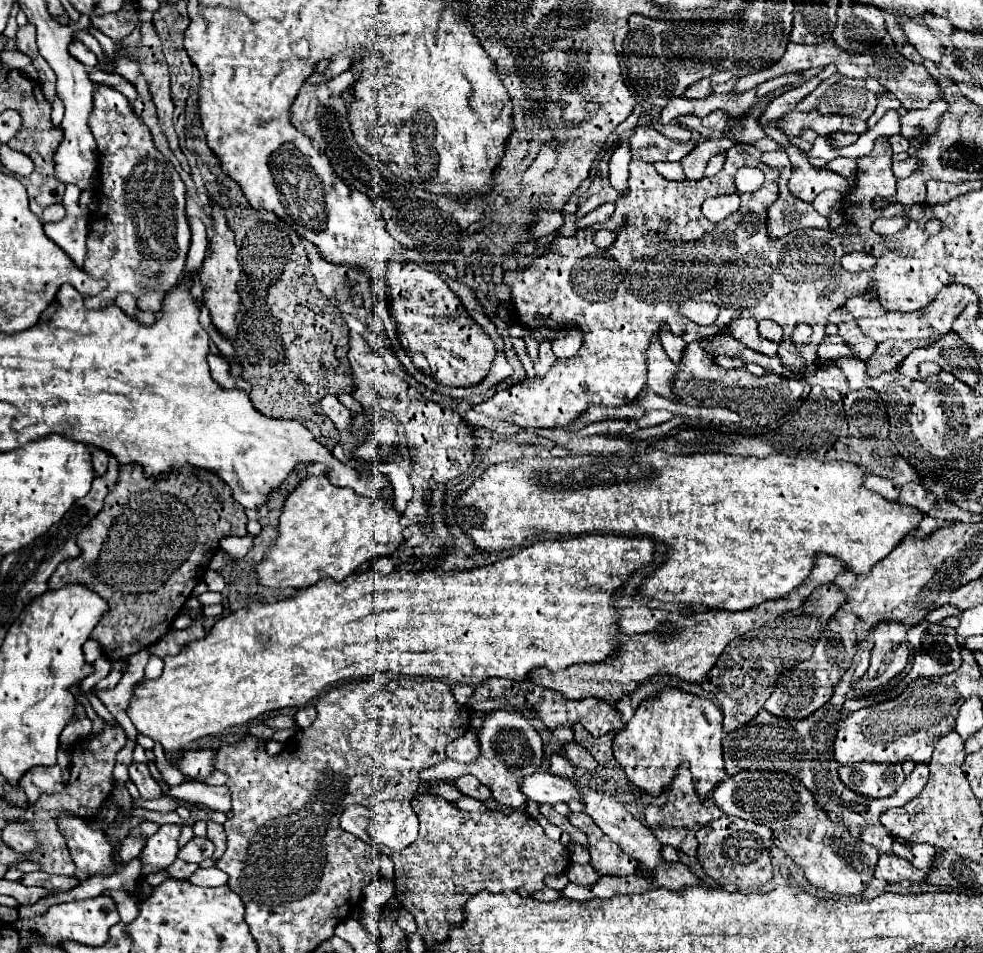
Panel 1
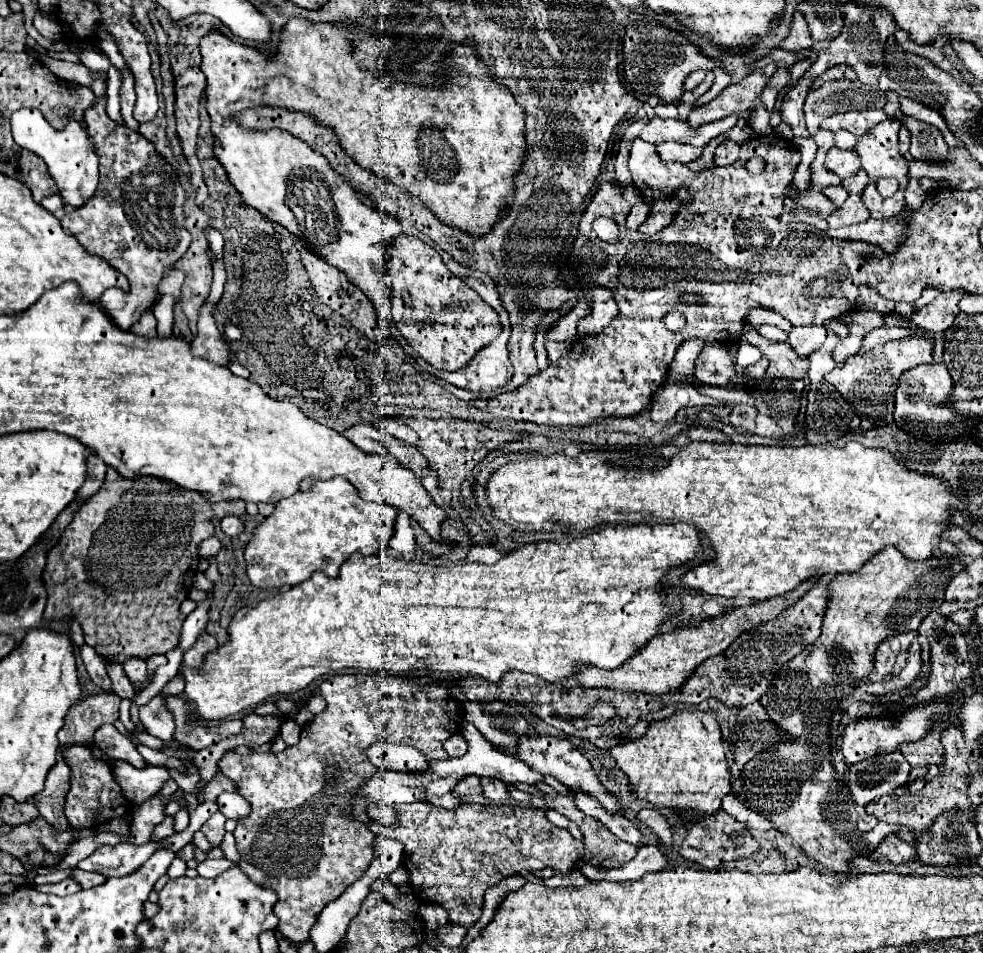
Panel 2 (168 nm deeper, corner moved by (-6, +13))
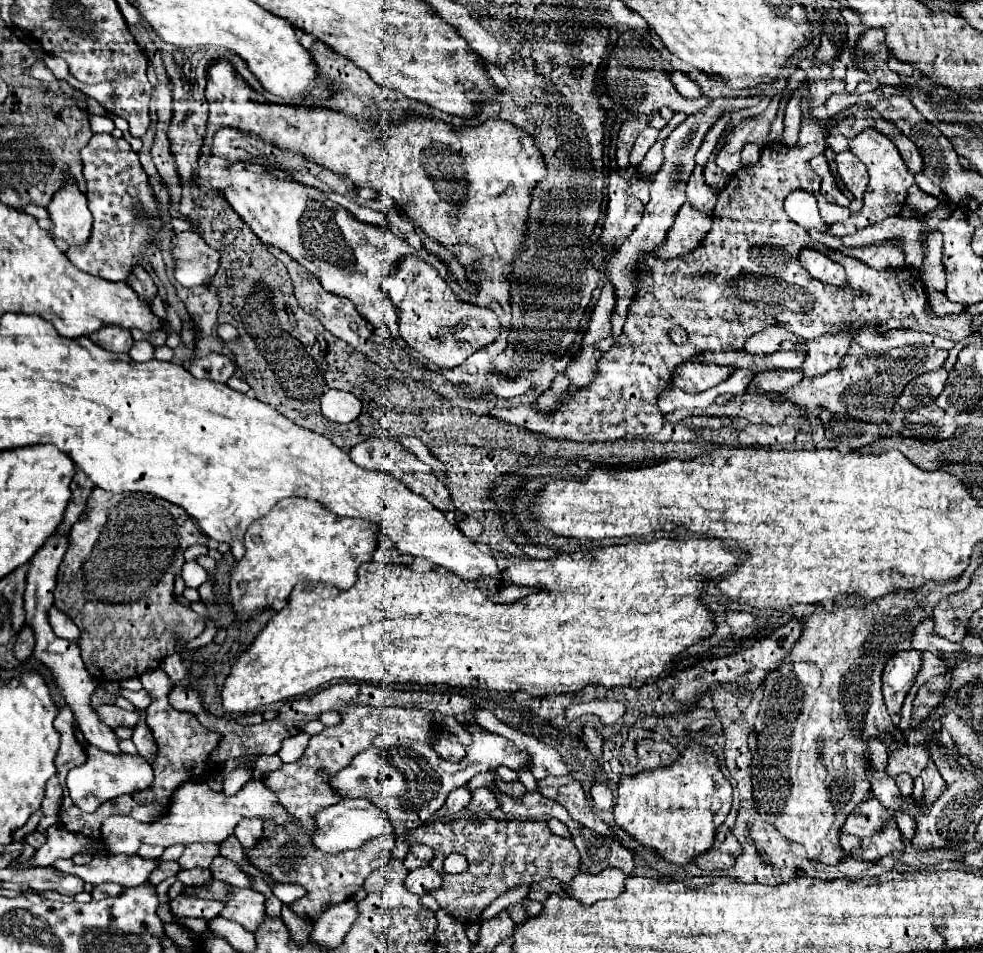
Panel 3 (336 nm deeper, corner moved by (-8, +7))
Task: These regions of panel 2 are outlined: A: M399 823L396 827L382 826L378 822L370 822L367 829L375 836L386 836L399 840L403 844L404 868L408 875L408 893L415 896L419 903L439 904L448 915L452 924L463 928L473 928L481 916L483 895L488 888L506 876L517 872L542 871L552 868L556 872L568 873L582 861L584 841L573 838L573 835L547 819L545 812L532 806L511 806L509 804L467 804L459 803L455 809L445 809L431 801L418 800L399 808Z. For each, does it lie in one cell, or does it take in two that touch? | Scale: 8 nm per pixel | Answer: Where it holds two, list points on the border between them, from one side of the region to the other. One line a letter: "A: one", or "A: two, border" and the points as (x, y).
A: one

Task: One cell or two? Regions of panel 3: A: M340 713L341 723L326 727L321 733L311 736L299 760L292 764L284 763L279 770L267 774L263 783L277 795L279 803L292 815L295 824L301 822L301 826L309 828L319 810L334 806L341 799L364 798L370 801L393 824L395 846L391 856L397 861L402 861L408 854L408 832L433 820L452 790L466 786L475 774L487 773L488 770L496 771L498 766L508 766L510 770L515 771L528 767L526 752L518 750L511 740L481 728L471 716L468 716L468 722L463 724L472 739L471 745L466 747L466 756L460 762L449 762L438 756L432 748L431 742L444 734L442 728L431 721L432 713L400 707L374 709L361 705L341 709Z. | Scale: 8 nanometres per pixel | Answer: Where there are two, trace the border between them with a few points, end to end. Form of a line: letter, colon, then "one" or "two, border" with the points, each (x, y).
A: two, border (430, 743), (400, 737), (397, 734), (380, 733), (328, 781), (328, 785), (342, 798)

